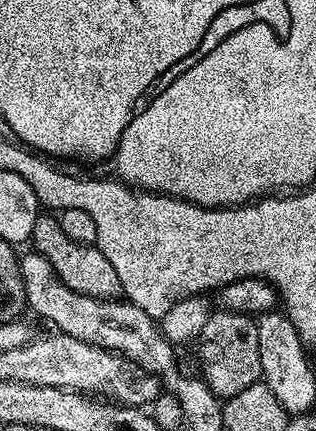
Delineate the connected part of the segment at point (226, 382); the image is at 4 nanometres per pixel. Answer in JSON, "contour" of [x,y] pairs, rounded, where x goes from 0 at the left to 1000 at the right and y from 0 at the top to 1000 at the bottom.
{"contour":[[[737,722],[671,724],[649,749],[630,796],[639,805],[636,875],[665,907],[696,926],[747,919],[766,903],[782,903],[829,877],[813,768],[810,747],[791,733]]]}

